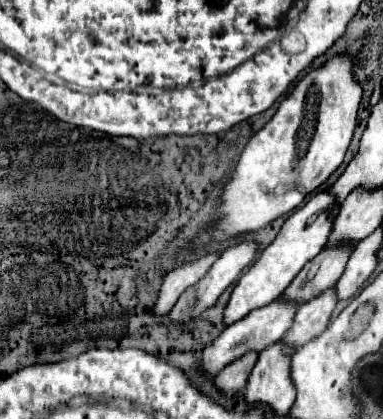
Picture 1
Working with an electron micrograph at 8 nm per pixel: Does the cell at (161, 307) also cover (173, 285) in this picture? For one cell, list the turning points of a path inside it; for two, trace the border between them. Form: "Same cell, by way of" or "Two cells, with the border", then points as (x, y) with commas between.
Same cell, by way of (169, 296)

